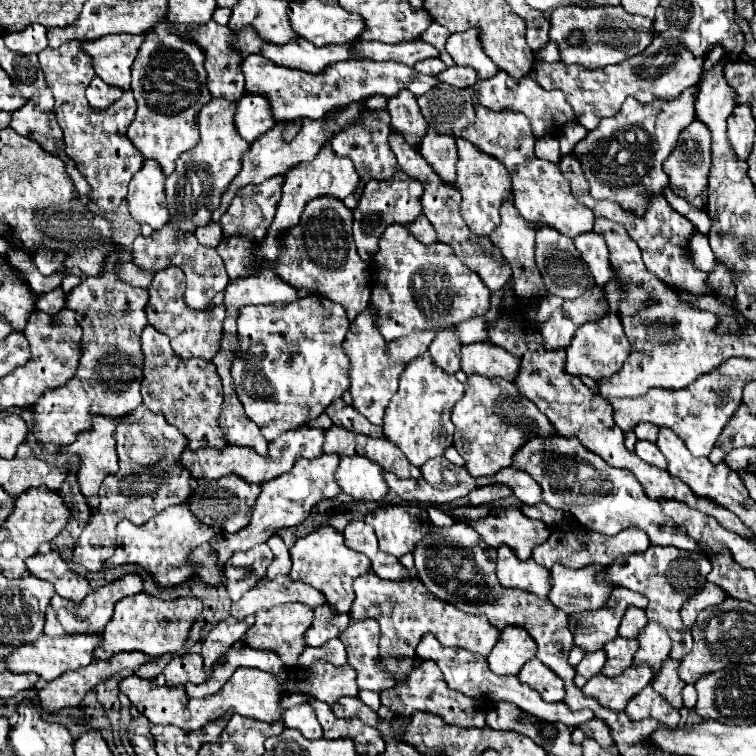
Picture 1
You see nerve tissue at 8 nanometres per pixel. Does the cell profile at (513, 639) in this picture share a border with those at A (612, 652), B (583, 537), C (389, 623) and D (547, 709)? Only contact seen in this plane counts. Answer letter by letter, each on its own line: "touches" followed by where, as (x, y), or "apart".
A: apart
B: apart
C: touches (495, 643)
D: touches (497, 673)

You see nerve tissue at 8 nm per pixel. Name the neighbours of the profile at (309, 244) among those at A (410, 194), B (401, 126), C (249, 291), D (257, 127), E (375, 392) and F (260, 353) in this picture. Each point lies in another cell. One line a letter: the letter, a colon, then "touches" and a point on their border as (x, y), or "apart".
A: touches (355, 243)
B: apart
C: touches (282, 278)
D: apart
E: touches (359, 313)
F: touches (336, 303)

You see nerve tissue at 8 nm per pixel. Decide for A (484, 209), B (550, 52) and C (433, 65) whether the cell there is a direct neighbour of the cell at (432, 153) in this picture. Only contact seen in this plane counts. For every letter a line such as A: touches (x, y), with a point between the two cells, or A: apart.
A: touches (457, 160)
B: apart
C: apart

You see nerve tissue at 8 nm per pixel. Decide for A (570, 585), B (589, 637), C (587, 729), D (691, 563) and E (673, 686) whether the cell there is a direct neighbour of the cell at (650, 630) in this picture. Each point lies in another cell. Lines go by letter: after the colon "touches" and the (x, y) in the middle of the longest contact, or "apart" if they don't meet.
A: apart
B: apart
C: apart
D: touches (666, 631)
E: touches (662, 664)

